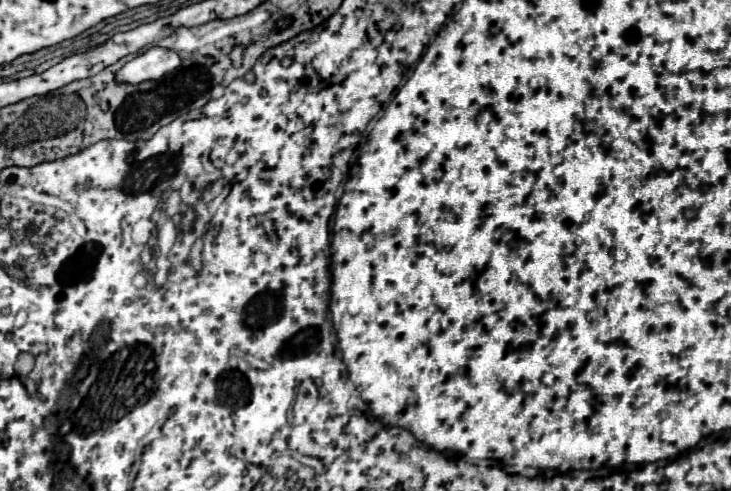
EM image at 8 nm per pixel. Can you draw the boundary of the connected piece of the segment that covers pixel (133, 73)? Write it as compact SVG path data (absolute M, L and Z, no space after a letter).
M152 47L146 53L138 55L136 59L128 61L122 67L122 71L118 73L118 79L136 85L136 83L142 83L142 81L160 79L166 73L174 71L178 65L180 65L180 57L178 57L176 51Z

